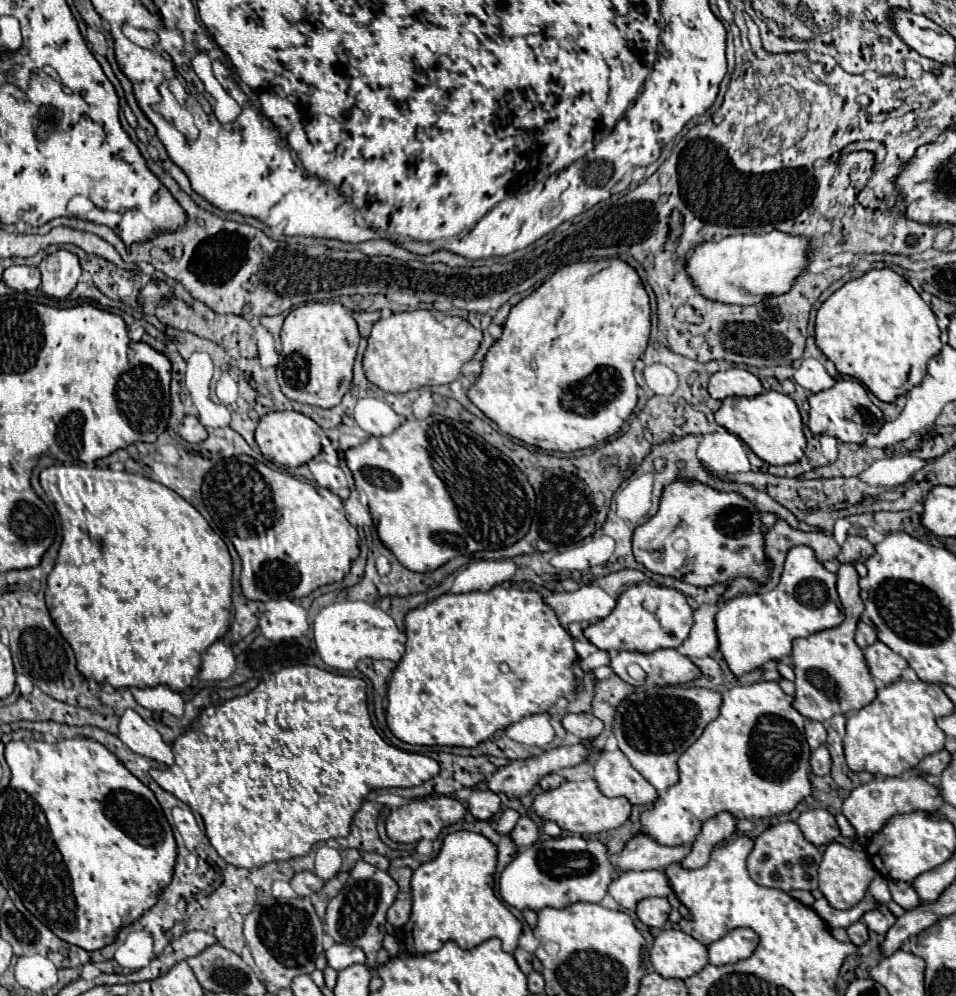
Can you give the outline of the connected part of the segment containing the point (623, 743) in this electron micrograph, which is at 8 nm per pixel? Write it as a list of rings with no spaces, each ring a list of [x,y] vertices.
[[[642,688],[616,706],[614,730],[618,748],[630,760],[630,764],[658,790],[664,792],[678,782],[676,760],[692,746],[706,724],[720,714],[722,694],[708,688]]]

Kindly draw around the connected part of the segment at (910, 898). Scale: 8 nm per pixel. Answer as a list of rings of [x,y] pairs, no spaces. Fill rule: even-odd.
[[[890,880],[888,884],[894,886],[894,888],[890,890],[890,892],[892,892],[892,900],[894,900],[896,904],[900,904],[904,910],[910,910],[910,908],[914,908],[914,906],[920,902],[916,890],[910,888],[912,884],[900,882],[900,880]]]

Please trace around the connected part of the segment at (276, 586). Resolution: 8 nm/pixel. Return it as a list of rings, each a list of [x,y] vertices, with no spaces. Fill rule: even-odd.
[[[250,456],[212,466],[204,476],[202,500],[242,560],[240,586],[248,600],[304,598],[324,584],[340,582],[358,556],[358,532],[346,520],[344,504],[336,494],[276,472]]]

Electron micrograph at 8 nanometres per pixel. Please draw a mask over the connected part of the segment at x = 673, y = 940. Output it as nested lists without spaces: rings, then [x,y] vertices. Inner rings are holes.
[[[662,930],[650,948],[650,962],[662,978],[684,980],[708,964],[708,952],[682,930]]]

